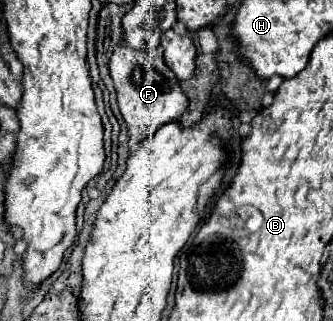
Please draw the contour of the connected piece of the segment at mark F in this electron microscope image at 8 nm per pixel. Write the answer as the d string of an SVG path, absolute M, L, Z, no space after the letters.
M118 45L110 57L110 75L114 81L120 113L128 125L128 135L132 141L142 143L162 125L180 121L188 107L188 97L182 91L180 81L158 53L130 51L128 47Z

